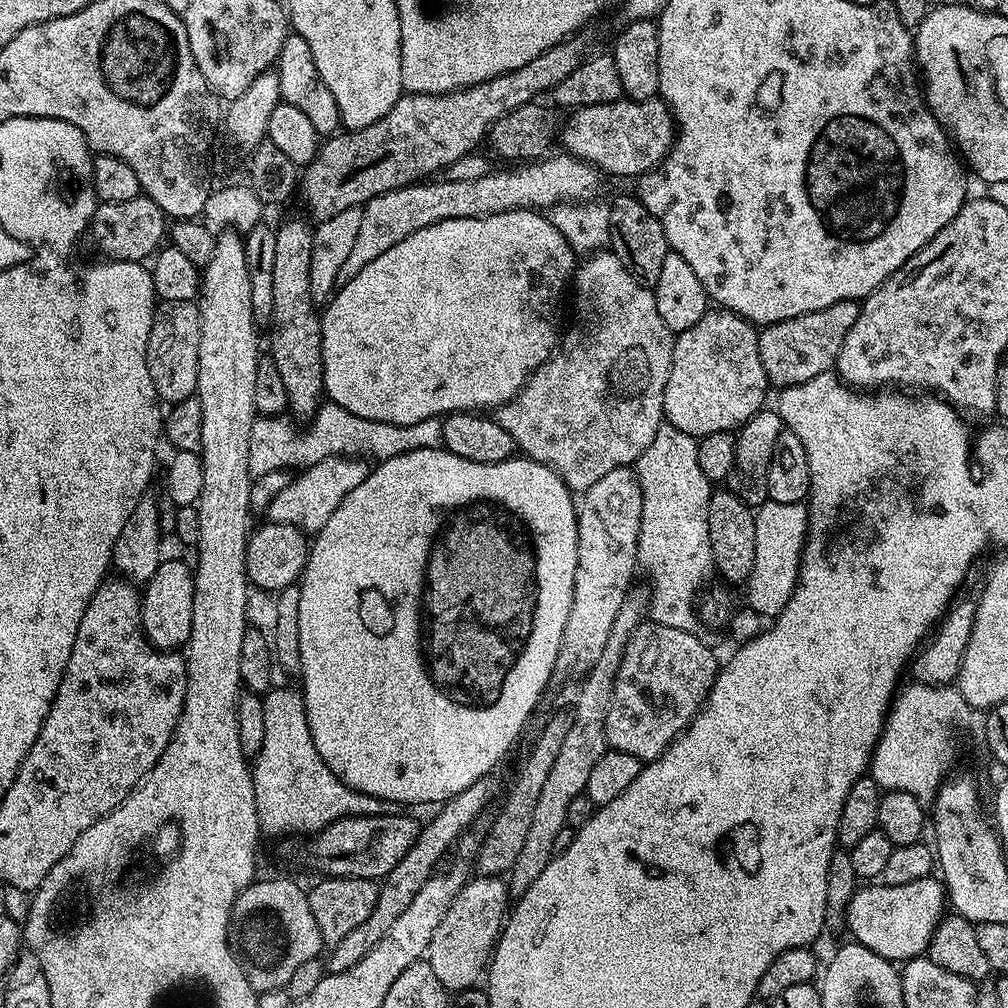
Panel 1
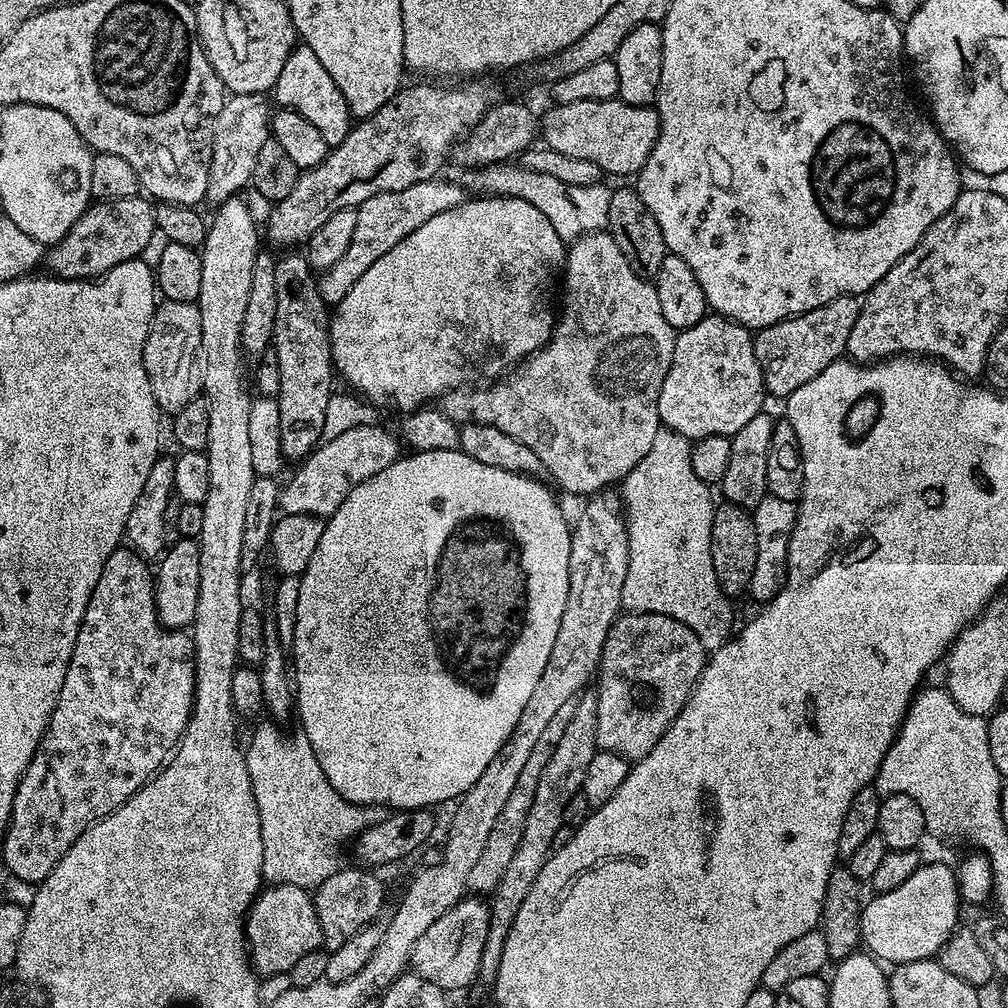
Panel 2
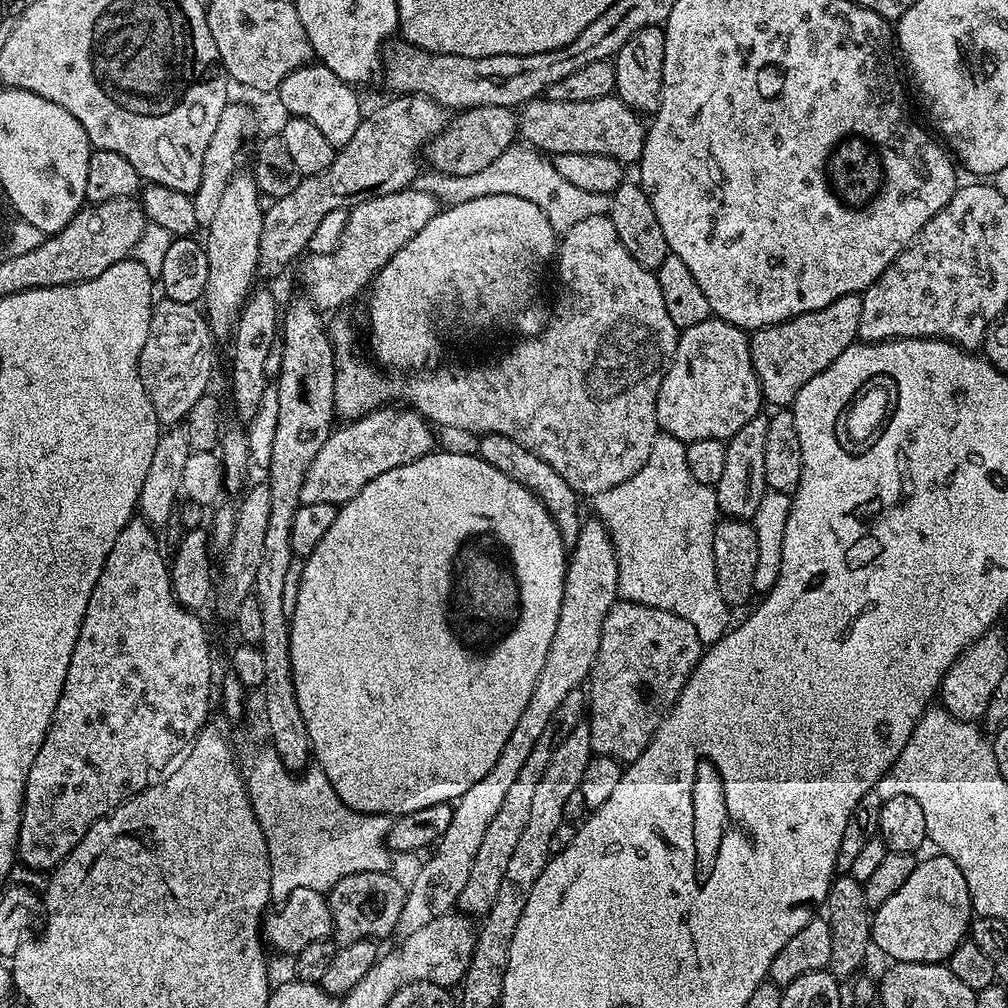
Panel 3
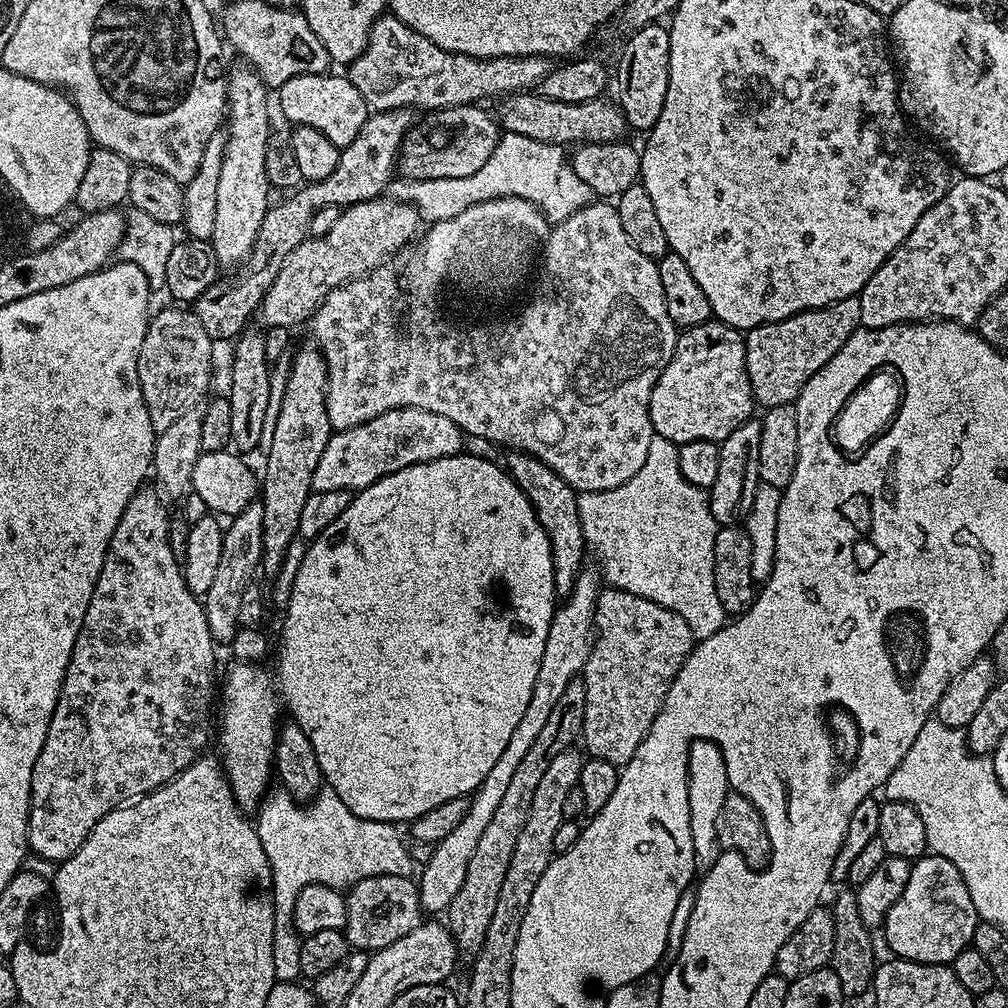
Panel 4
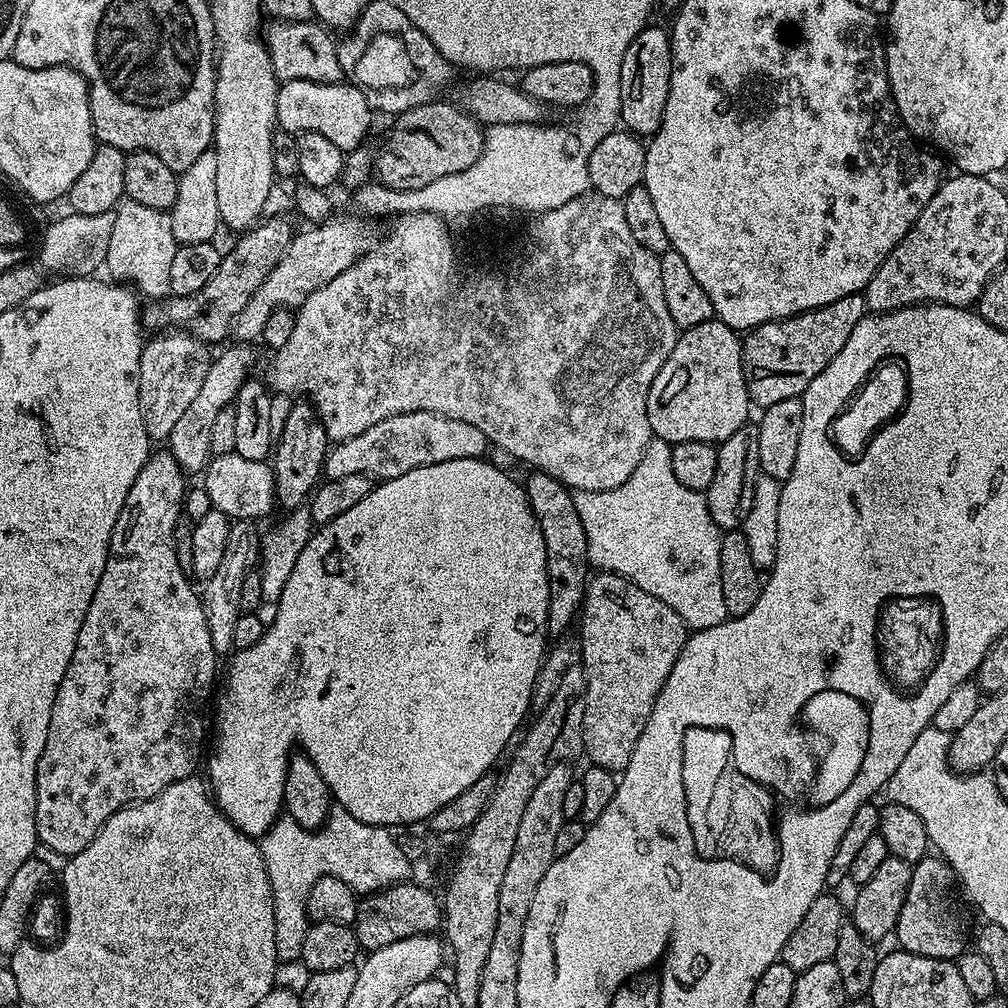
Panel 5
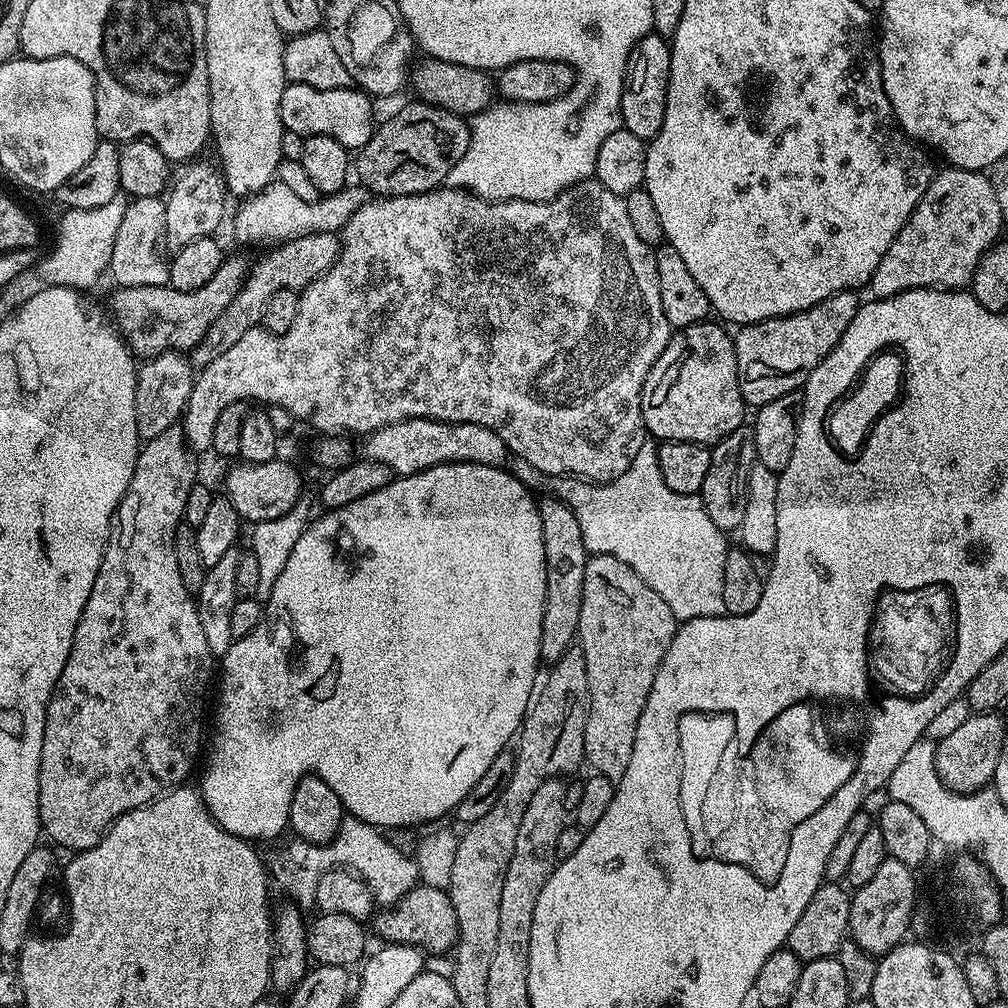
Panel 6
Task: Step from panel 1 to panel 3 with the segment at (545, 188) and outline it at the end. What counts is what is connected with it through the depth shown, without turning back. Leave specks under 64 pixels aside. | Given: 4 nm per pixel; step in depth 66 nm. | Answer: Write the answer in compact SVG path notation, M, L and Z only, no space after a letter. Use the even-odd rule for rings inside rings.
M415 186L385 196L372 196L356 205L348 213L346 230L342 230L342 238L333 252L312 254L303 261L303 295L324 314L350 303L363 288L365 291L371 285L382 266L386 266L386 262L390 262L390 258L394 258L394 254L398 254L398 250L402 250L402 246L406 246L406 242L410 242L410 238L414 238L414 234L418 234L437 211L436 197Z

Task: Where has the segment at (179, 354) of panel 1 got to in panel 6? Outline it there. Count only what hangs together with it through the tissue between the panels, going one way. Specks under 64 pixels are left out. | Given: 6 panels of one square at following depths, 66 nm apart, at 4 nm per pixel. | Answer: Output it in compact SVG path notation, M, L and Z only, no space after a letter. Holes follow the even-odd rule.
M176 350L145 359L139 365L136 373L136 417L141 441L158 438L158 434L170 430L183 417L193 379L194 368L189 357Z

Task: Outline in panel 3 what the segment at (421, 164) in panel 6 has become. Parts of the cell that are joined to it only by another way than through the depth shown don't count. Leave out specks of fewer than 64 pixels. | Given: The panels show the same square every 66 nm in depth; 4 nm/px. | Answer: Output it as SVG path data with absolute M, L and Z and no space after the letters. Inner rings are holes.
M478 106L457 111L443 130L424 146L423 159L428 160L437 172L445 176L469 176L490 166L518 140L518 116L506 106Z

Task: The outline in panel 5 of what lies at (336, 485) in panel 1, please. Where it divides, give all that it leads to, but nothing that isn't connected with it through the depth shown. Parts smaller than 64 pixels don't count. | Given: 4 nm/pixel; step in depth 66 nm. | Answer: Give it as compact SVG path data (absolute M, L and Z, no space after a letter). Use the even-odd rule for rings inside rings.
M411 412L386 418L386 422L378 422L378 426L370 426L370 430L362 430L362 434L337 443L324 458L323 475L333 480L346 478L346 474L362 474L383 482L423 464L454 462L462 458L474 460L483 457L485 452L486 441L478 426L433 412Z

